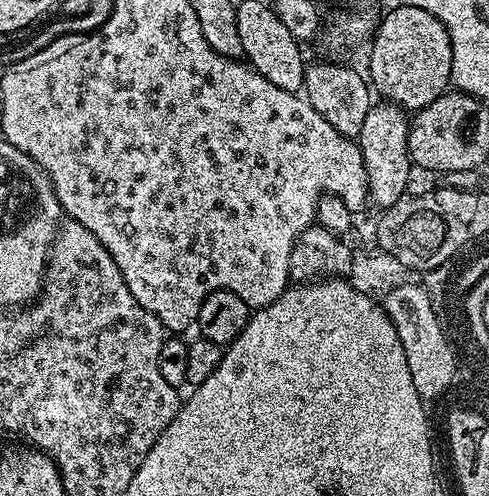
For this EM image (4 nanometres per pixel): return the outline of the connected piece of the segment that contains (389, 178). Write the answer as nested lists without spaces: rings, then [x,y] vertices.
[[[377,101],[366,112],[366,120],[362,124],[362,132],[358,139],[362,160],[366,164],[366,180],[371,205],[387,208],[409,193],[408,181],[412,178],[414,167],[408,155],[408,123],[409,115],[395,102]]]

